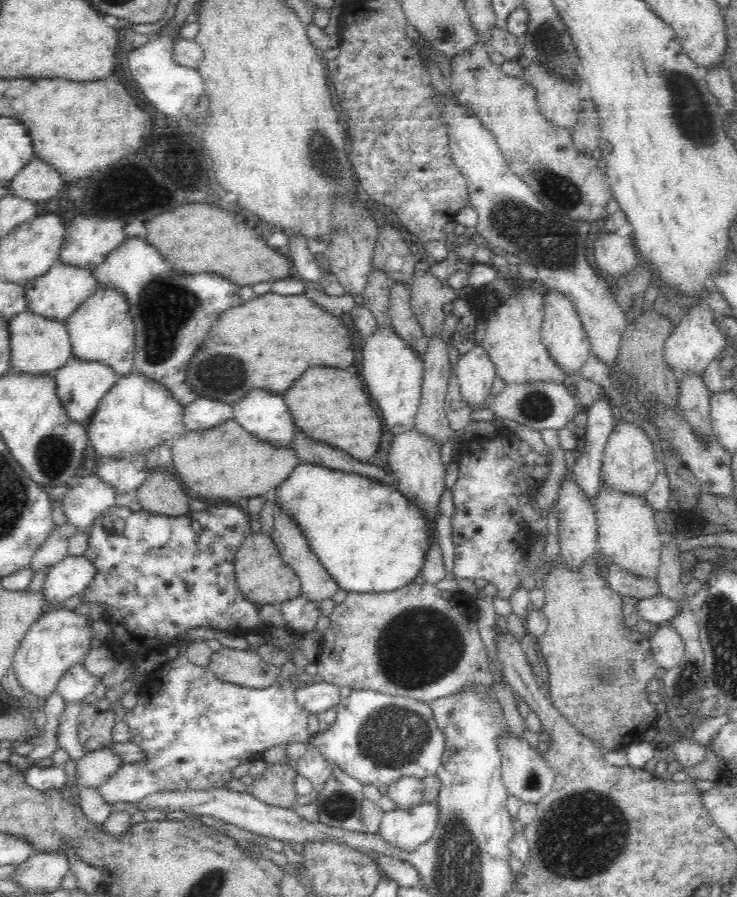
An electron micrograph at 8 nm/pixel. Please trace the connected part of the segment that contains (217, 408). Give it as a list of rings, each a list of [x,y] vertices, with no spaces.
[[[199,396],[194,402],[185,404],[183,407],[183,426],[187,430],[206,430],[232,419],[232,404],[206,396]]]

